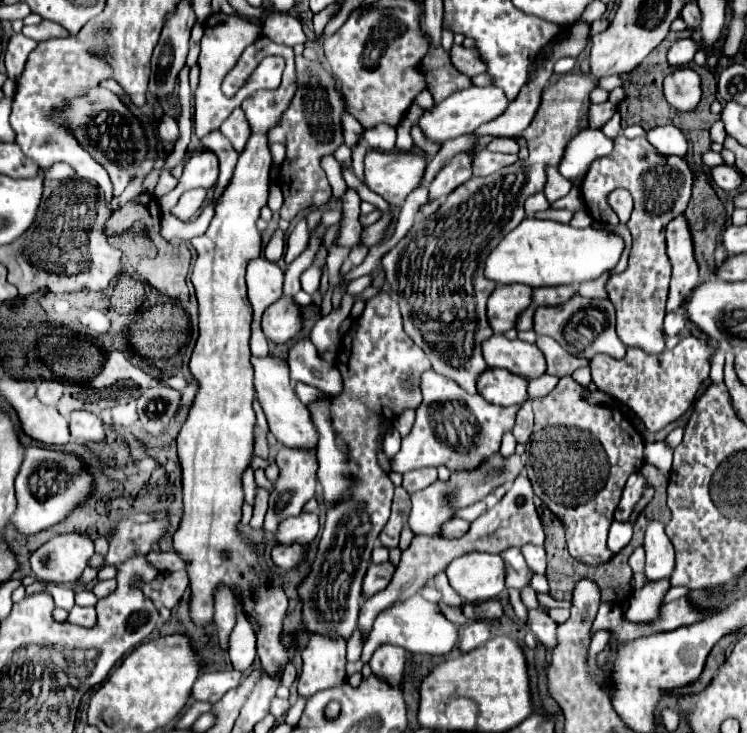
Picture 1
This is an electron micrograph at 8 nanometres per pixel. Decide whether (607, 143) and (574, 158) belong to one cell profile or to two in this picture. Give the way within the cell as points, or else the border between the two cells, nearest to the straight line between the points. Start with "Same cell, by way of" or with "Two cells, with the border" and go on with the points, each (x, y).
Same cell, by way of (580, 153)

